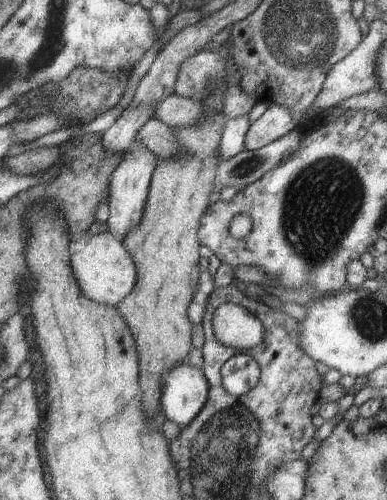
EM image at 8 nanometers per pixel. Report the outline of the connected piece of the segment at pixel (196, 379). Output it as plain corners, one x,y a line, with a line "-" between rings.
188,361
173,367
162,378
163,415
181,428
191,424
207,404
209,385
201,368
191,367

